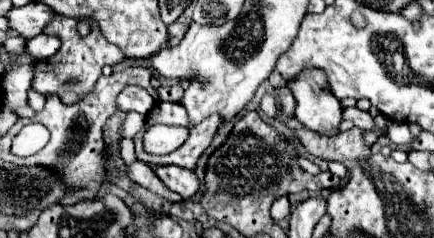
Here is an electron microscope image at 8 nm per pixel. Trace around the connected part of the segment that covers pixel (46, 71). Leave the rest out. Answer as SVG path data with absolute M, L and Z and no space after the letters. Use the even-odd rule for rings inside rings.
M56 16L56 18L44 28L44 34L56 36L56 38L62 42L62 46L60 46L60 50L58 50L54 56L50 56L50 58L46 58L46 60L38 60L38 62L34 64L32 88L34 88L36 92L40 92L40 94L48 94L48 92L60 94L60 96L62 96L62 104L66 104L66 106L70 106L70 104L82 100L86 94L90 94L90 92L94 90L96 80L102 76L102 68L104 68L106 64L120 64L120 62L124 60L124 54L120 52L120 48L114 46L114 44L110 44L110 42L102 36L102 32L100 32L100 28L98 28L96 22L90 22L92 30L90 30L90 34L88 34L86 38L82 38L82 36L78 34L78 30L76 30L76 24L78 24L78 22L80 22L80 20L76 20L76 18ZM68 80L74 80L74 82L76 82L76 88L64 90L64 88L62 88L62 82L68 82Z

